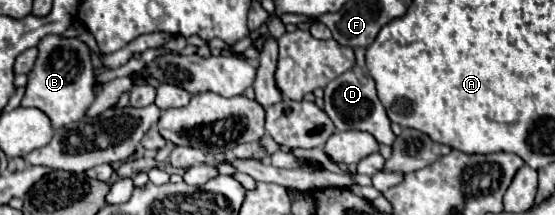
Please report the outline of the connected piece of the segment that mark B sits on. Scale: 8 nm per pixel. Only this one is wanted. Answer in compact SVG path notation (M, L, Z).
M60 36L42 38L38 50L40 54L32 72L28 74L28 86L20 106L42 110L50 118L50 124L56 130L60 126L80 120L94 102L94 92L92 92L94 68L90 64L90 50L78 38L62 40Z

